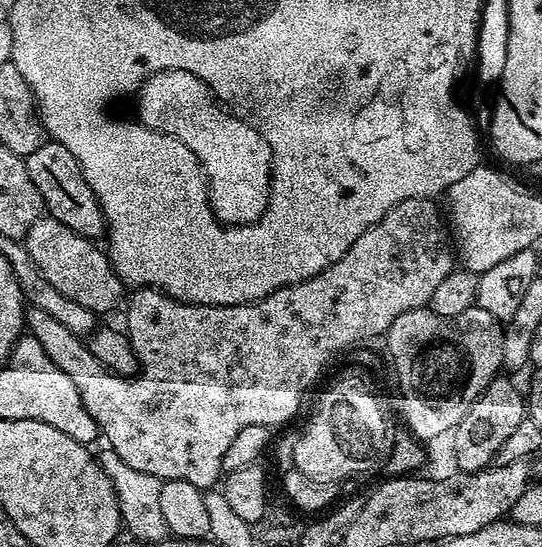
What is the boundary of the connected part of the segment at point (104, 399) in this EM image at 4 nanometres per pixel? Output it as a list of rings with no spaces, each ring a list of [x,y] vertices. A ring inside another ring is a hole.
[[[411,198],[394,204],[394,208],[390,208],[390,212],[386,212],[386,216],[382,216],[382,220],[378,220],[373,226],[366,228],[366,232],[362,232],[362,236],[358,236],[358,240],[354,240],[354,244],[337,262],[330,264],[325,270],[315,274],[313,278],[278,288],[273,294],[267,294],[265,298],[259,298],[256,302],[238,304],[237,306],[203,306],[193,302],[179,302],[177,298],[171,298],[163,290],[133,289],[131,291],[133,293],[132,299],[128,302],[128,311],[125,312],[124,323],[122,323],[136,353],[138,369],[131,376],[113,374],[107,366],[103,366],[90,353],[83,337],[77,336],[70,328],[58,324],[58,320],[54,320],[54,316],[50,316],[50,312],[46,312],[42,308],[28,306],[24,311],[24,325],[27,333],[32,334],[34,340],[38,340],[38,344],[42,344],[42,352],[46,352],[46,356],[50,356],[50,360],[54,360],[54,364],[58,368],[62,368],[62,372],[66,372],[66,376],[70,376],[70,380],[74,380],[74,388],[78,388],[78,396],[82,396],[82,404],[86,408],[86,412],[90,412],[102,438],[108,441],[105,442],[107,449],[118,452],[118,456],[123,462],[130,464],[130,468],[136,469],[137,472],[150,472],[150,476],[158,476],[165,482],[186,480],[186,484],[194,484],[204,492],[215,487],[221,481],[222,475],[225,473],[226,448],[230,448],[234,436],[238,436],[238,432],[242,432],[242,428],[250,428],[250,424],[275,428],[275,426],[282,425],[283,422],[290,421],[300,410],[304,389],[323,372],[324,365],[327,364],[331,354],[338,353],[343,346],[352,348],[357,344],[367,343],[364,342],[367,338],[376,338],[379,334],[380,337],[387,335],[390,324],[394,324],[394,320],[398,320],[398,316],[411,310],[427,307],[430,296],[434,296],[434,288],[438,288],[439,282],[454,268],[454,250],[450,245],[450,234],[446,229],[441,207],[439,210],[435,206],[436,204],[431,198]]]

